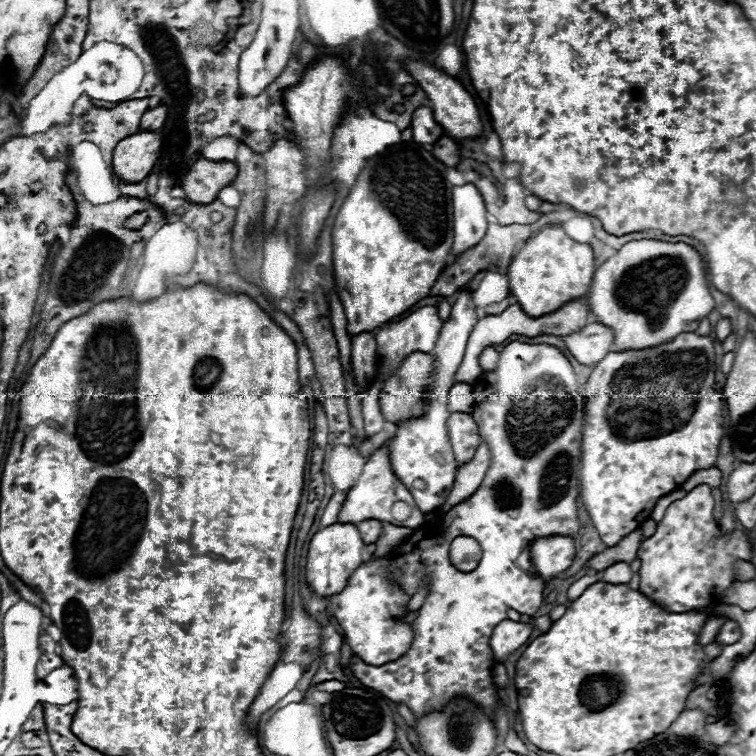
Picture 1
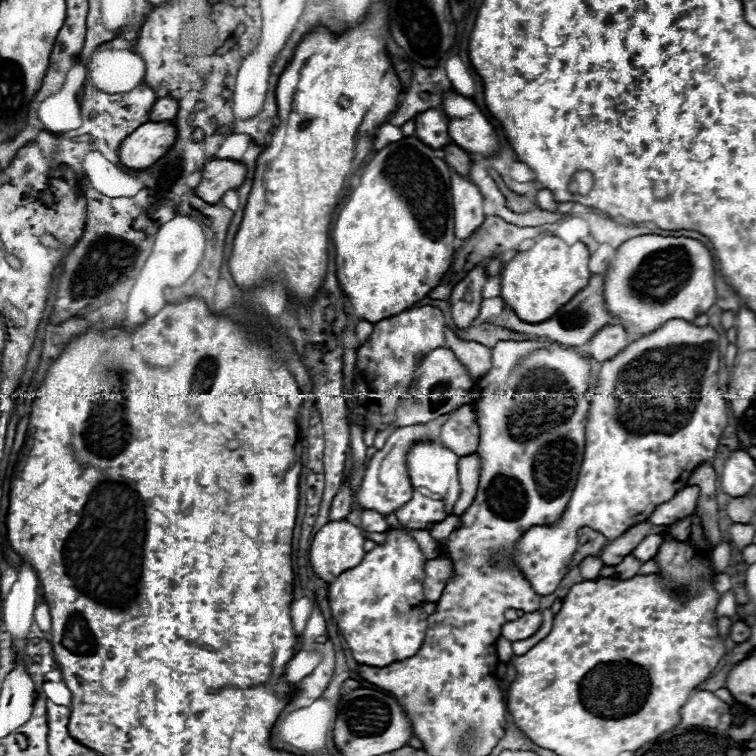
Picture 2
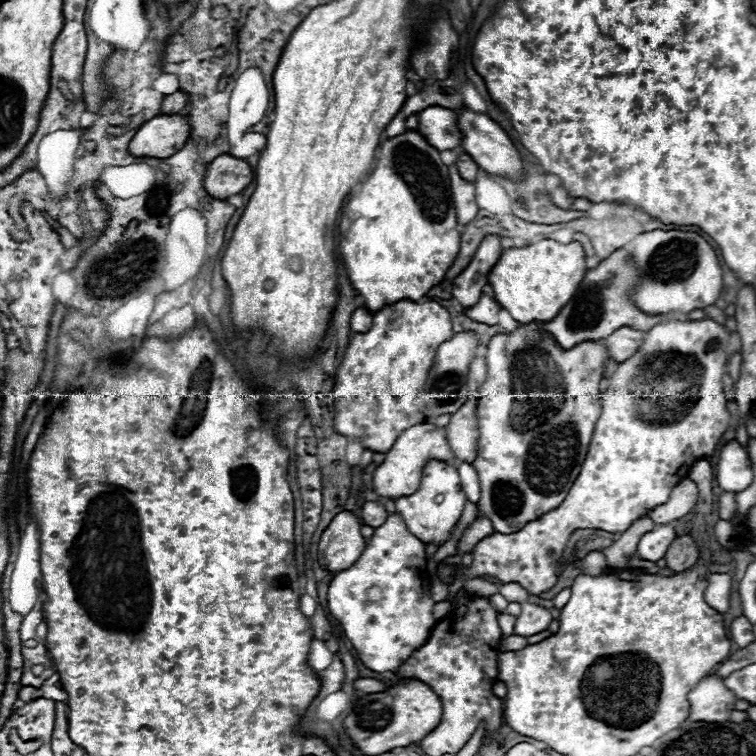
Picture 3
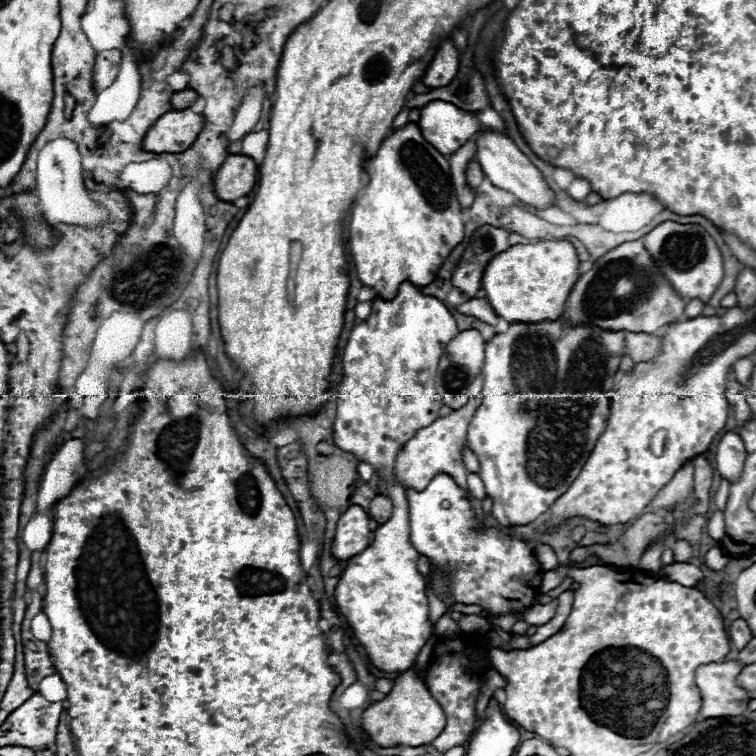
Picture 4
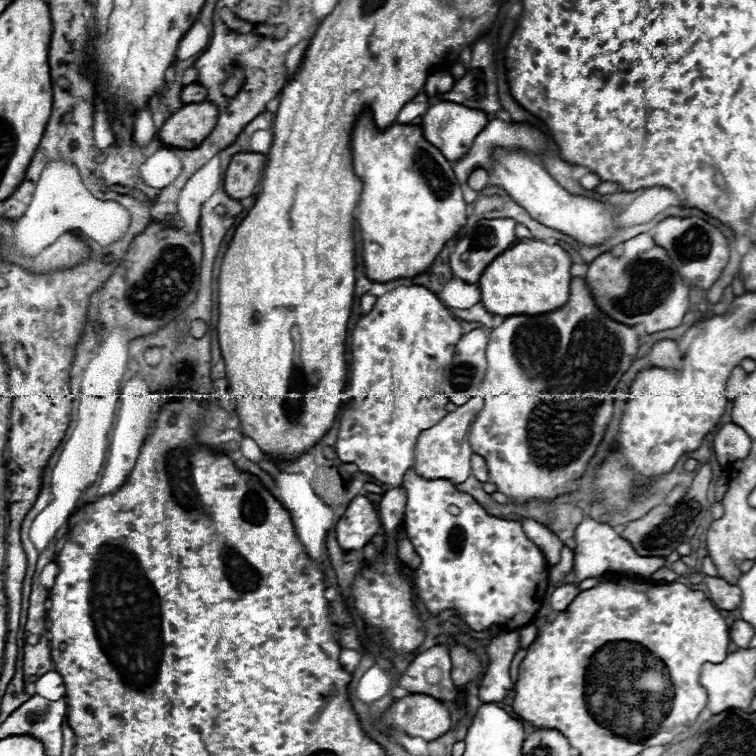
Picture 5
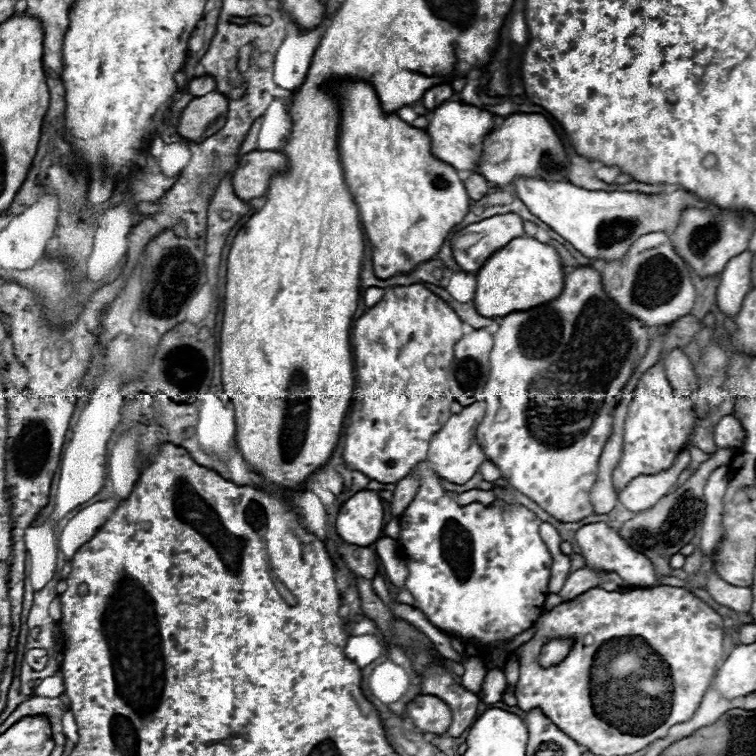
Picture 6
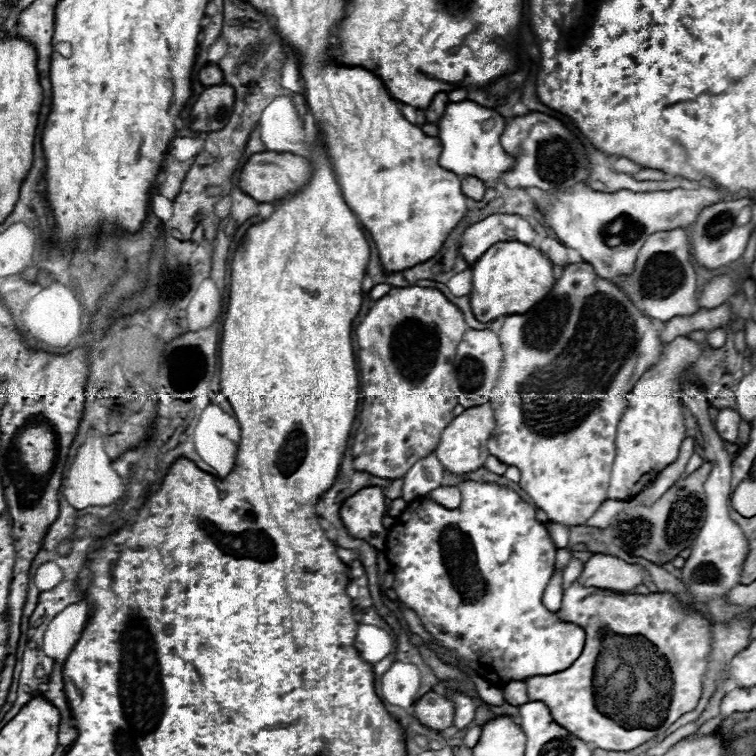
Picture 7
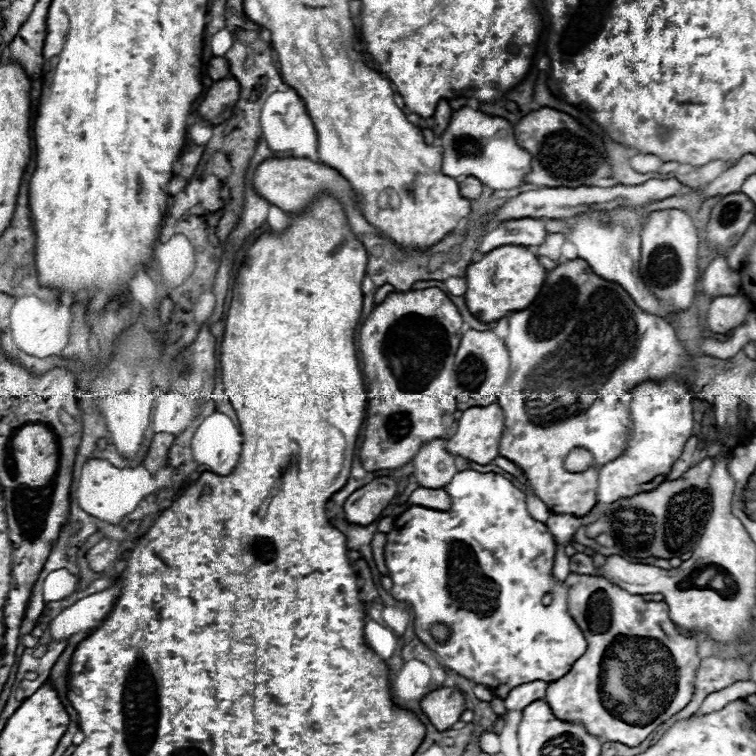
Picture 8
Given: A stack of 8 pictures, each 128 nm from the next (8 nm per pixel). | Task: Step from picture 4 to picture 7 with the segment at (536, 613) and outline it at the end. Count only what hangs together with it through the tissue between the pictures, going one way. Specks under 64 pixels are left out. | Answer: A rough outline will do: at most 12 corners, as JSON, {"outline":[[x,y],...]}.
{"outline":[[594,554],[578,582],[630,592],[650,578],[640,564]]}

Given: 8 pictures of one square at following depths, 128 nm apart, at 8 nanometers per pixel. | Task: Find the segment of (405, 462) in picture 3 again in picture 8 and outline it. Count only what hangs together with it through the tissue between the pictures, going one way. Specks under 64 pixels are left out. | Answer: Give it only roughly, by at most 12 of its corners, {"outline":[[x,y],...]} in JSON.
{"outline":[[494,403],[462,412],[446,440],[454,456],[490,464],[500,456],[504,412]]}

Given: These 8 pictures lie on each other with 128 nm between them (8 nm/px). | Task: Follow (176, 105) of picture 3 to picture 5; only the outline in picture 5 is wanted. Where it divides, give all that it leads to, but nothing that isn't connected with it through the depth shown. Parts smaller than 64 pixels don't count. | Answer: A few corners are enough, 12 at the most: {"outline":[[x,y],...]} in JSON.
{"outline":[[198,82],[184,86],[184,104],[202,102],[208,96]]}

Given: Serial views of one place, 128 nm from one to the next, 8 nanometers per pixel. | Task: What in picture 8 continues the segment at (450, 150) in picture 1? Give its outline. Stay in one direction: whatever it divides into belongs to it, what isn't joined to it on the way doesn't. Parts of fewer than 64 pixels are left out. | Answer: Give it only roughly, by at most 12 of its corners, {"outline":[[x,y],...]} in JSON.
{"outline":[[476,178],[460,182],[460,194],[466,198],[478,198],[482,182]]}

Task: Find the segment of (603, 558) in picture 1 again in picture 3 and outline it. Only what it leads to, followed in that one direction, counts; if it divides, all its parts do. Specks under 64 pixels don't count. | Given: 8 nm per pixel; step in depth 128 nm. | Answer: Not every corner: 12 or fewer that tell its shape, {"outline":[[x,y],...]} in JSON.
{"outline":[[652,518],[636,520],[610,548],[600,550],[608,566],[626,568],[638,540],[654,530]]}

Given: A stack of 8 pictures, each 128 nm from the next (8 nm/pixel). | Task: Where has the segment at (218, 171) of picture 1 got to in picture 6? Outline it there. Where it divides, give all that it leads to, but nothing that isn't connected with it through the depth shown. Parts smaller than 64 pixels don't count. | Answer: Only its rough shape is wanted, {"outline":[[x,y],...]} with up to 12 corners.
{"outline":[[252,150],[240,158],[232,186],[238,198],[268,192],[270,178],[288,170],[282,152]]}

